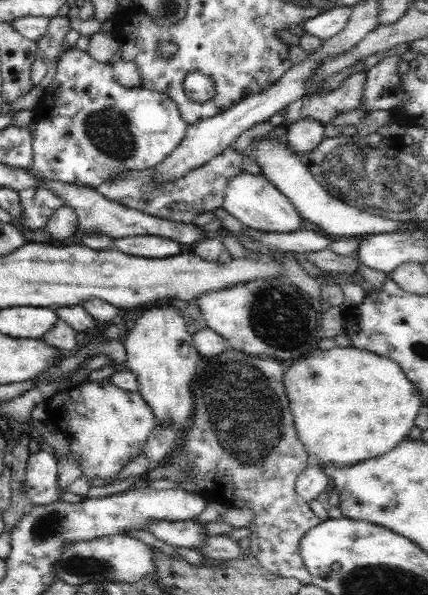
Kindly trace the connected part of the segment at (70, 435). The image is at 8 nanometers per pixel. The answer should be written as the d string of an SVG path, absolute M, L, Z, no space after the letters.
M110 380L86 382L67 392L55 393L46 402L48 422L70 443L73 459L78 462L90 487L103 487L138 454L143 452L157 420L150 405L139 392L128 393Z

